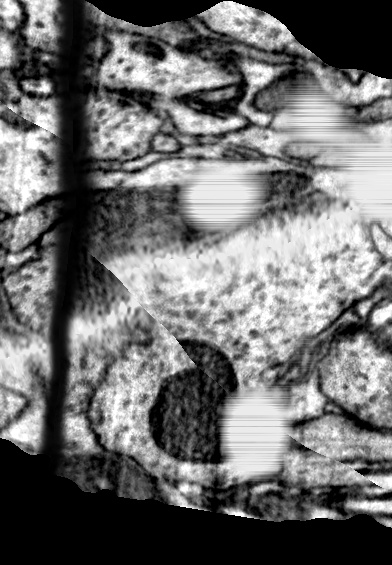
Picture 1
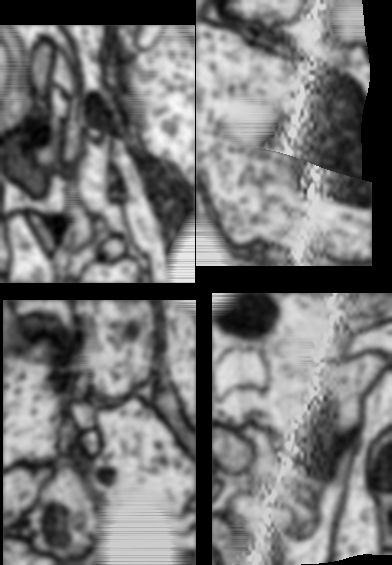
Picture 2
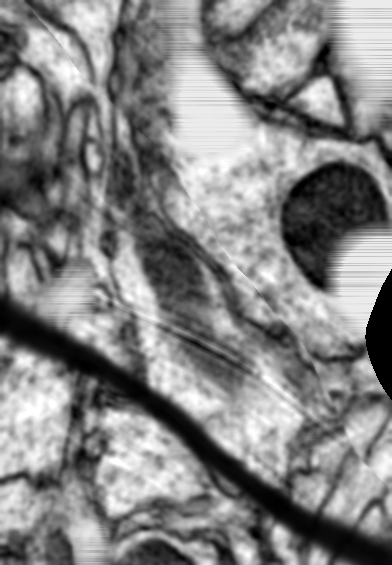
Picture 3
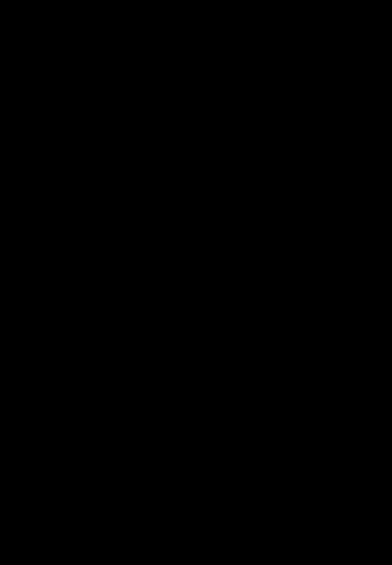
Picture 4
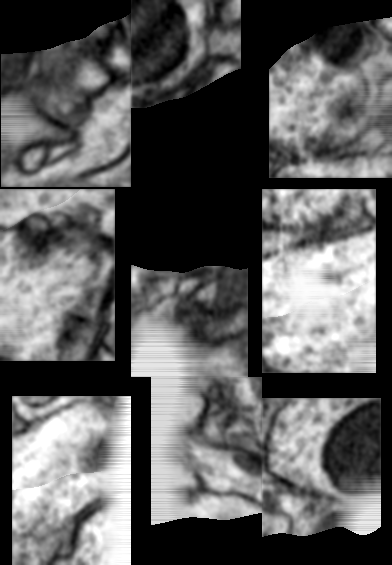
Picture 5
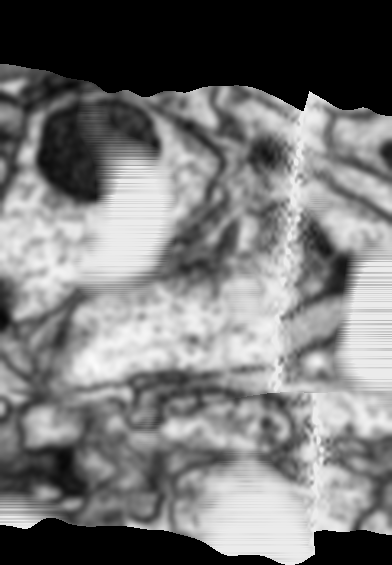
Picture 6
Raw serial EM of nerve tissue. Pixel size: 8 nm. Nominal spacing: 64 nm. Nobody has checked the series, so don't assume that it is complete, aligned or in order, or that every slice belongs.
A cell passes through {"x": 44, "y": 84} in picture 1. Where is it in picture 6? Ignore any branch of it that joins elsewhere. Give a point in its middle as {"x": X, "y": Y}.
{"x": 350, "y": 447}

